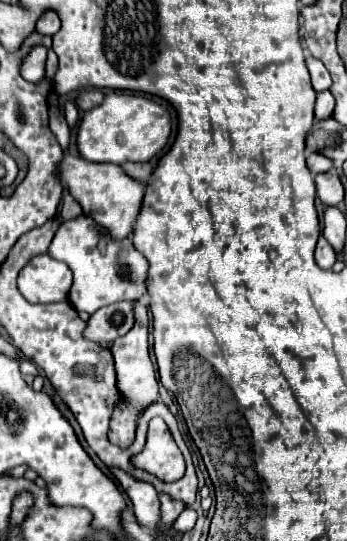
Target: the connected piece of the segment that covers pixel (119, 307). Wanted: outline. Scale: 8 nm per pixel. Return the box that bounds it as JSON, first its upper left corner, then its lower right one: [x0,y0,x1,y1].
[84,301,134,345]

